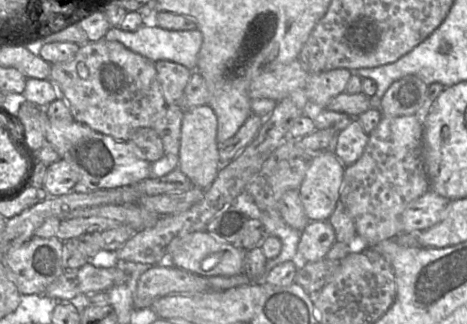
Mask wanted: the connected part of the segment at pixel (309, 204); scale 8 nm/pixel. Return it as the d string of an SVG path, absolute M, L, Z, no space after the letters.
M331 149L314 153L298 188L299 197L310 221L326 221L340 198L344 164Z

